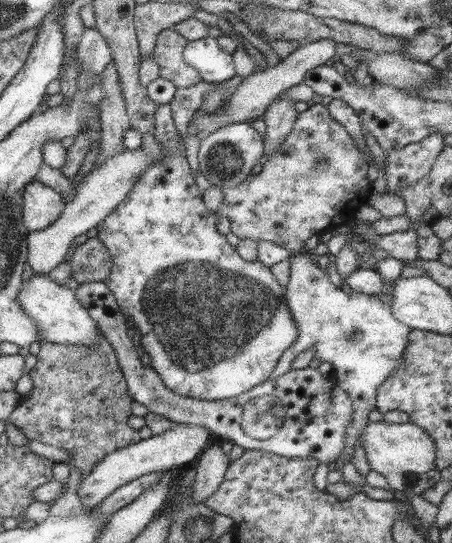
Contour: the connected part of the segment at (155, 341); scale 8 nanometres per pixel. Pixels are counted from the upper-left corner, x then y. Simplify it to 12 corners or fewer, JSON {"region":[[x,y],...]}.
{"region":[[172,107],[97,226],[168,390],[230,401],[299,328],[216,230]]}

